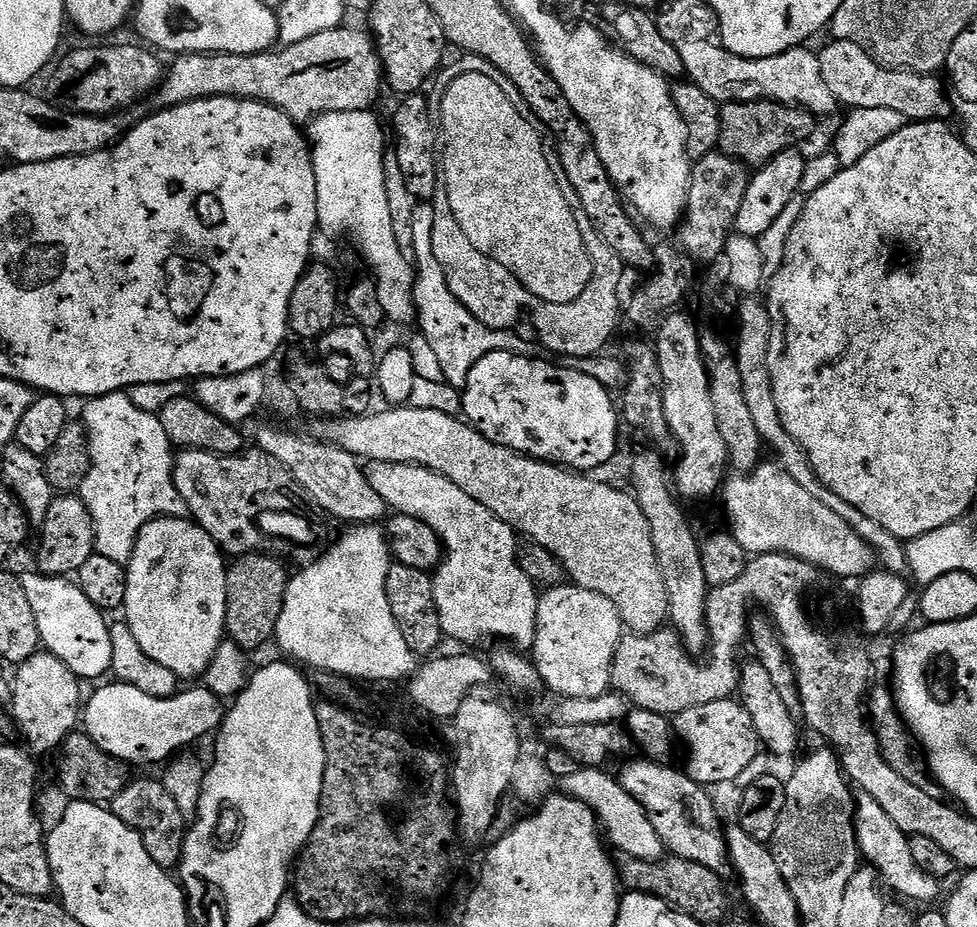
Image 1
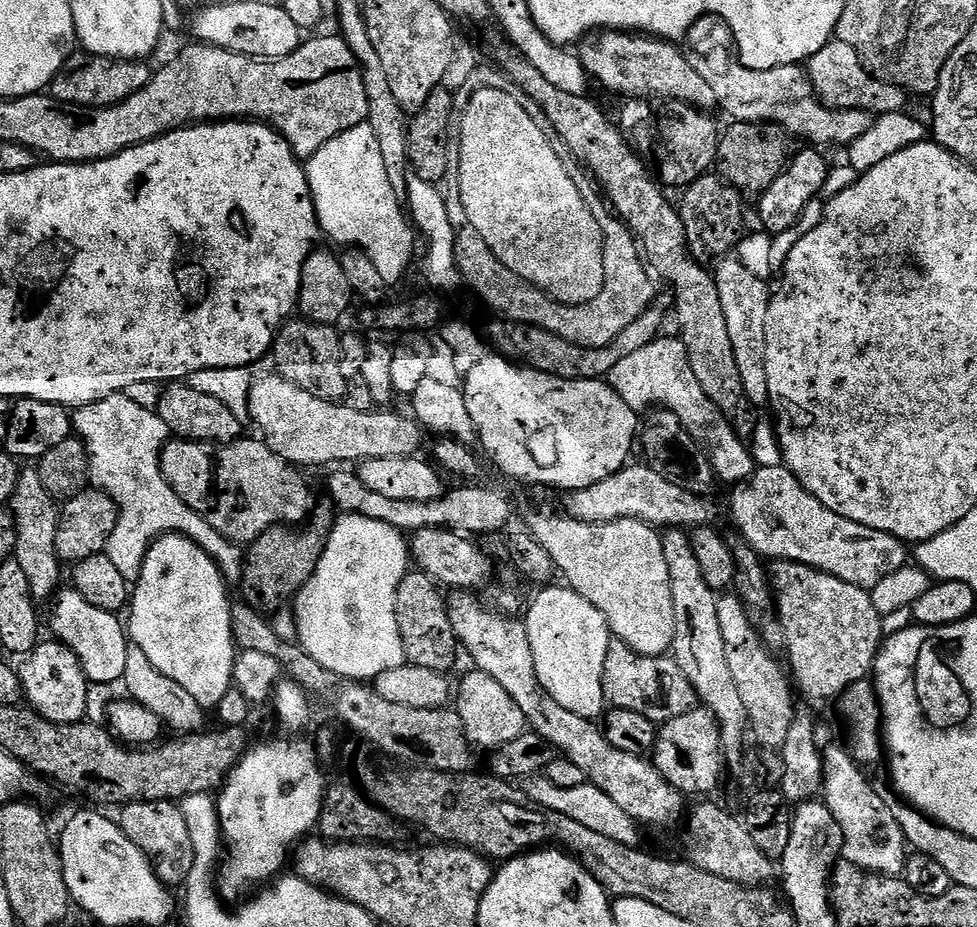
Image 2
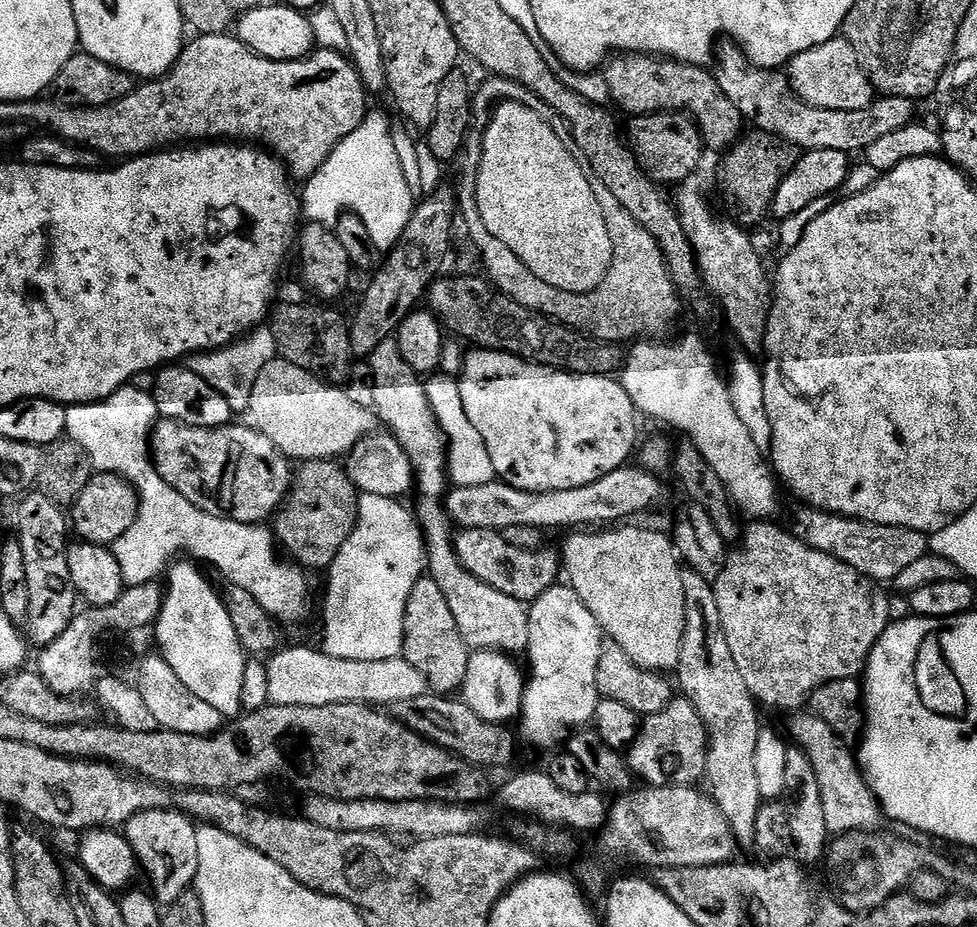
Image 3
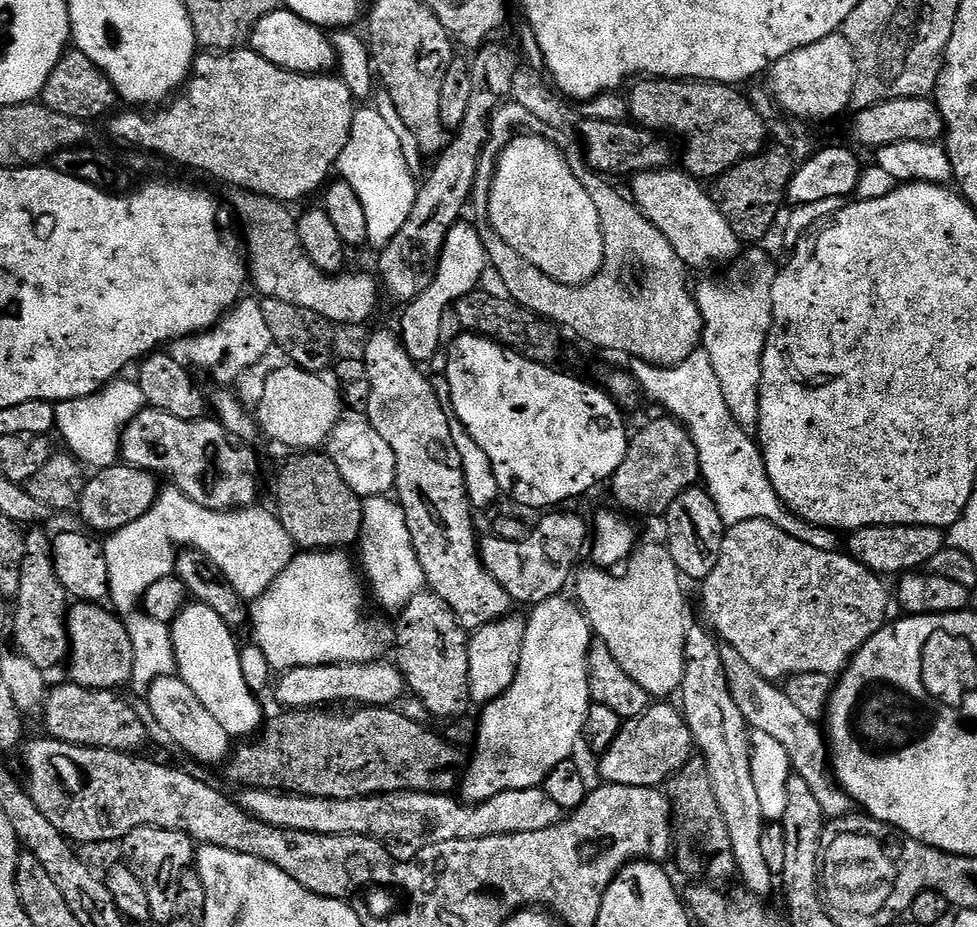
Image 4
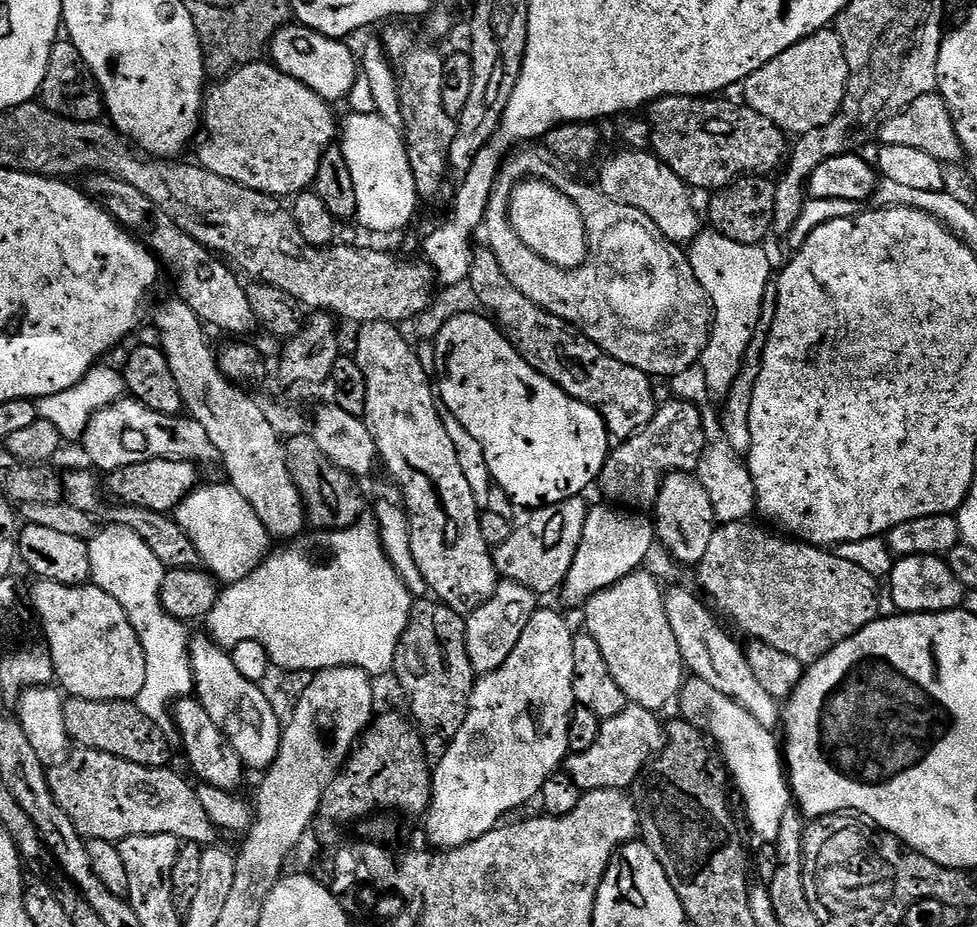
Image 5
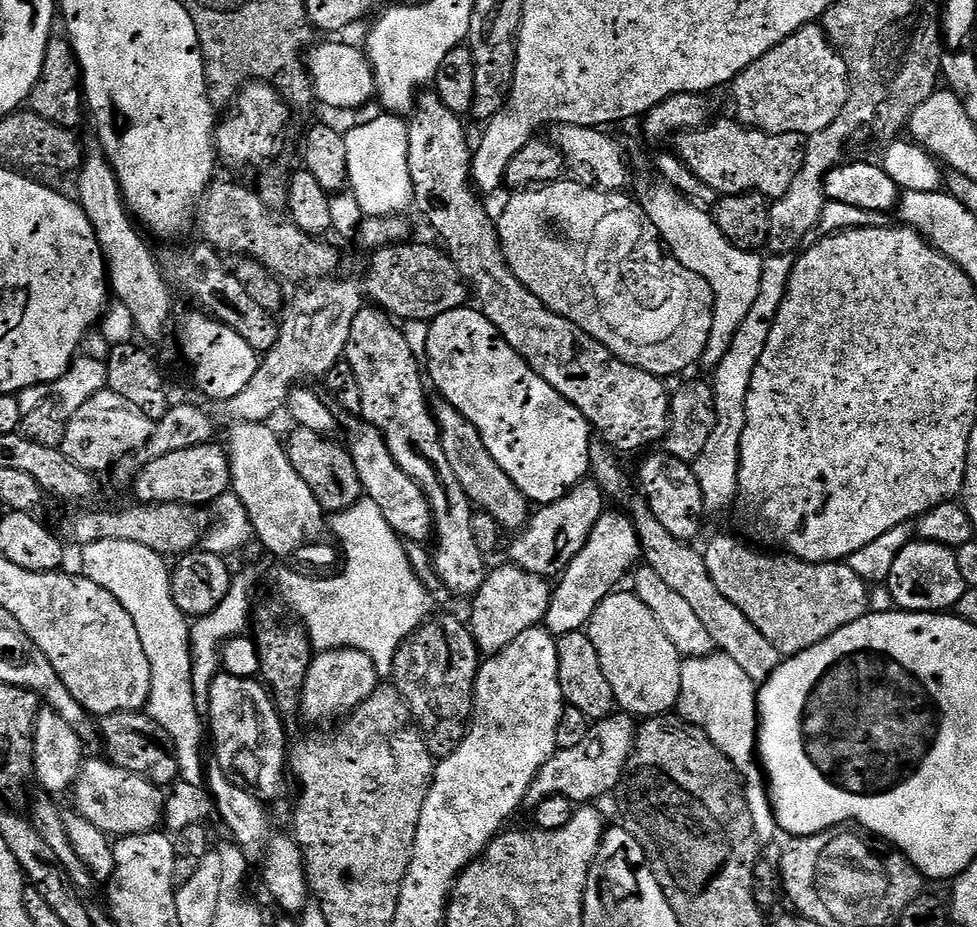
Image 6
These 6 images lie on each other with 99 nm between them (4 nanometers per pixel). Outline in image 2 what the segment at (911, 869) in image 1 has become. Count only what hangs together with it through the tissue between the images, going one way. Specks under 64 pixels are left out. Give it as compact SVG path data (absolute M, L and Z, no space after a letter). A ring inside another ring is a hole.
M832 744L823 749L823 787L822 799L834 814L834 822L840 827L843 859L854 862L859 868L867 872L881 872L883 876L900 876L904 870L906 859L906 841L898 822L894 822L894 814L890 806L886 806L884 796L876 793L874 785L868 781L868 776L863 767L857 764L855 758L849 754L847 747Z

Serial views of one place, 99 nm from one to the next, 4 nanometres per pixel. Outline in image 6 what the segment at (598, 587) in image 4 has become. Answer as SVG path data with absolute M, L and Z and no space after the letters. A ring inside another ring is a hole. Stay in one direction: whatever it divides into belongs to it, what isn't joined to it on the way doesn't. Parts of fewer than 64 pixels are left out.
M617 590L594 610L587 626L590 642L598 650L602 674L614 690L616 708L633 718L651 718L671 713L680 702L680 651L650 614L650 606L631 591Z

